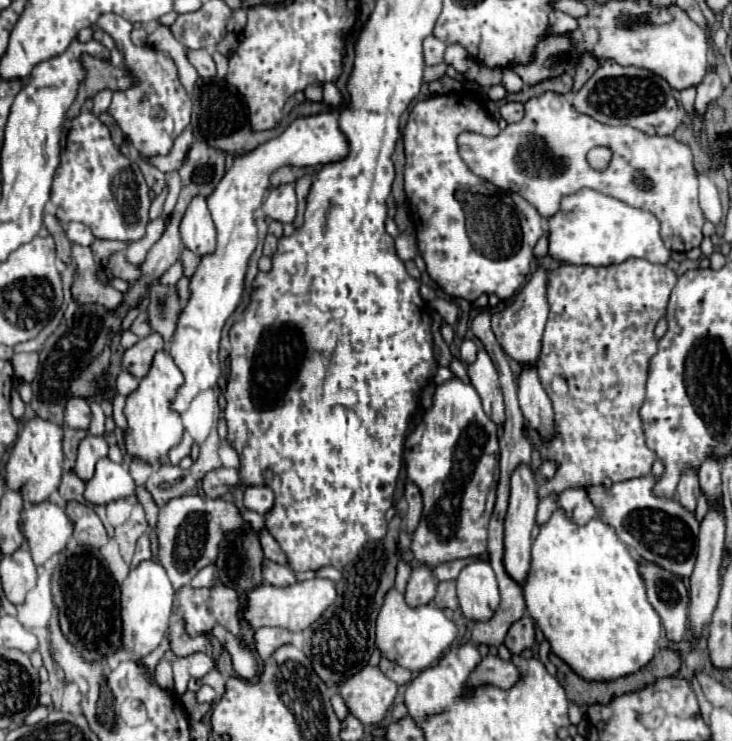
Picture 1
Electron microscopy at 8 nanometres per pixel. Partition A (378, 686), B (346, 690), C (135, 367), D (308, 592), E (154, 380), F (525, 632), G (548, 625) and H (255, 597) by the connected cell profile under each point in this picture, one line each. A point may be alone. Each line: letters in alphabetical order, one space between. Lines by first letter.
A B
C
D H
E
F
G

